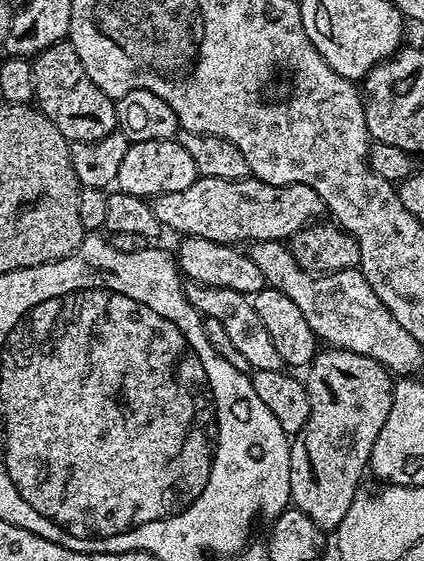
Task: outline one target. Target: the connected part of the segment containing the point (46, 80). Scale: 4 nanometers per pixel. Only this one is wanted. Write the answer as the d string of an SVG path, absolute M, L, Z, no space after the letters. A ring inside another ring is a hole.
M69 39L56 43L33 58L34 94L37 108L52 119L67 141L95 141L118 129L118 110L115 98L104 95L88 77L76 47Z

